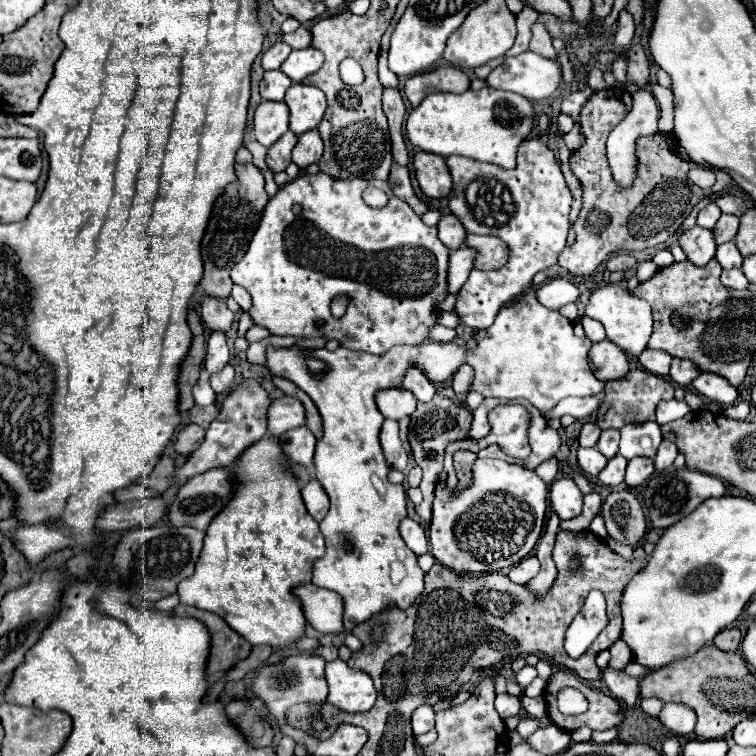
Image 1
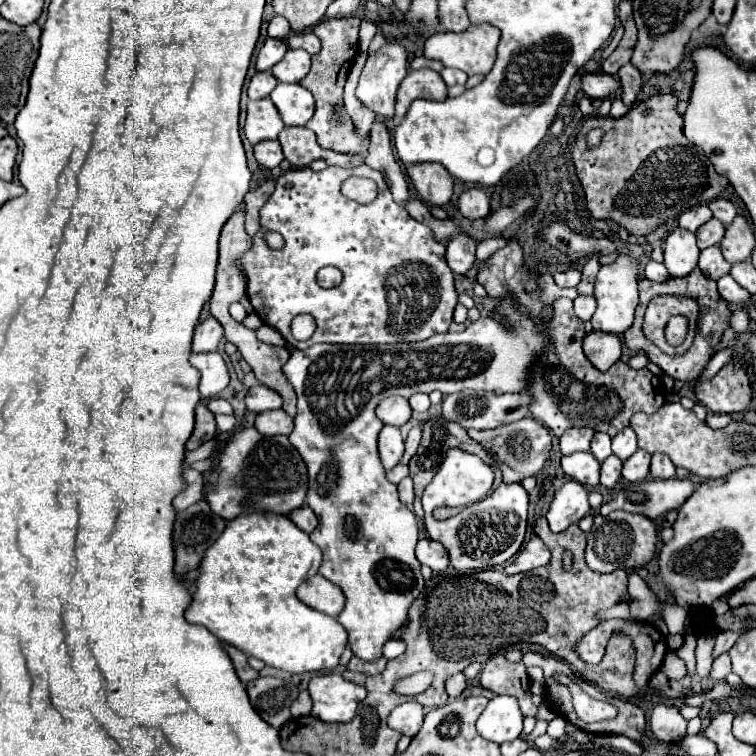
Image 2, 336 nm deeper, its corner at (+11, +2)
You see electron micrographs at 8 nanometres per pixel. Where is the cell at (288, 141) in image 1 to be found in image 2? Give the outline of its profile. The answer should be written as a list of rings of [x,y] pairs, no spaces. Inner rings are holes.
[[[264,140],[264,142],[256,144],[254,146],[254,156],[256,156],[258,164],[268,168],[268,170],[272,170],[274,166],[278,166],[284,160],[278,140]]]

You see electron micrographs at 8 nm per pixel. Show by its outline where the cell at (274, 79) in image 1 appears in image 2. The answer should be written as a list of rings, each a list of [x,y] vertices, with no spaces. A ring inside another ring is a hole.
[[[256,72],[248,84],[248,98],[250,100],[260,100],[266,98],[274,86],[278,84],[278,80],[272,76],[272,72]]]

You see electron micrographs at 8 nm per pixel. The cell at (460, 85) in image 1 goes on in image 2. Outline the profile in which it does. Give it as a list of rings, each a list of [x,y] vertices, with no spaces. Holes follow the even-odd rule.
[[[430,68],[412,70],[400,84],[398,96],[396,96],[396,118],[404,118],[404,114],[410,108],[410,102],[426,98],[426,100],[446,100],[448,98],[448,86],[440,78],[438,72]]]

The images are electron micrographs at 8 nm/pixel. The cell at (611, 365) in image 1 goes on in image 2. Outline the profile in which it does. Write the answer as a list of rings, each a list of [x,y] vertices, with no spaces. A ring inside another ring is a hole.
[[[588,332],[584,336],[584,354],[586,358],[602,372],[606,372],[622,354],[622,342],[616,334],[606,332]]]

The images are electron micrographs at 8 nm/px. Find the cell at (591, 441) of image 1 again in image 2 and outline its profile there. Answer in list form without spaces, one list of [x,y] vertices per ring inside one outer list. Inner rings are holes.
[[[568,428],[564,436],[560,438],[560,452],[562,454],[574,454],[574,452],[586,452],[590,450],[590,440],[594,432],[590,428]]]

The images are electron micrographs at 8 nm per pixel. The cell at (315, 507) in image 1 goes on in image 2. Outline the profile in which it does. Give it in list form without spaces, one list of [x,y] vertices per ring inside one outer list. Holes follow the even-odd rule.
[[[302,506],[300,510],[292,510],[292,514],[288,514],[288,518],[306,534],[312,534],[318,526],[318,518],[316,514],[310,510],[310,506]]]

